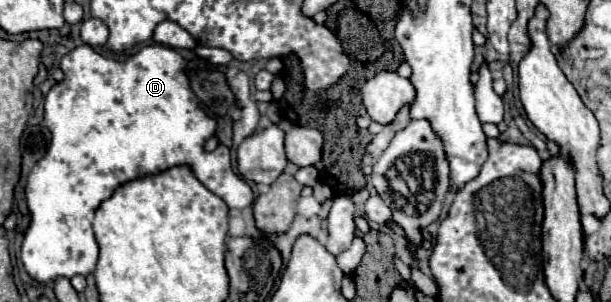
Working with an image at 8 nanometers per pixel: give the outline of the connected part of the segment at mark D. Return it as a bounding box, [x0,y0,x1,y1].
[22,45,252,283]

